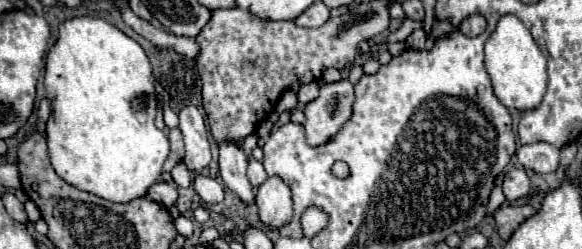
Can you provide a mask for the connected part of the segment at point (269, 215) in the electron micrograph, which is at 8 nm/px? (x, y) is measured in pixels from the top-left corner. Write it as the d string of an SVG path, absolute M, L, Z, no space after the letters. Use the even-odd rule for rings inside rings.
M272 176L258 186L256 206L266 228L282 228L292 220L292 194L278 176Z

